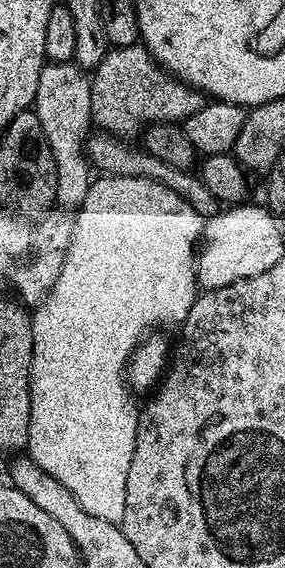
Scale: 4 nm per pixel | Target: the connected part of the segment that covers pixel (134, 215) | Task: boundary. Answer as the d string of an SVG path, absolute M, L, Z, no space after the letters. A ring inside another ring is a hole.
M99 176L92 181L89 192L85 192L85 200L77 208L77 213L74 215L73 221L75 223L75 232L71 237L71 244L67 249L67 255L65 256L65 264L61 268L61 274L57 276L57 284L53 284L53 288L48 292L46 298L42 302L38 303L34 307L31 314L31 327L33 328L33 360L31 361L31 415L29 416L29 436L27 437L27 444L25 447L26 453L30 459L40 466L45 472L53 478L53 480L60 481L76 497L77 503L86 513L93 517L100 517L101 520L111 521L113 523L122 523L125 516L125 480L129 476L129 464L133 460L133 448L135 447L135 429L139 427L139 410L137 405L131 397L133 397L133 391L130 386L127 385L127 379L125 377L125 371L127 368L127 361L131 358L131 353L139 347L139 343L143 341L145 335L148 332L154 331L156 328L163 328L159 326L171 326L174 324L181 324L189 316L189 308L193 308L197 297L197 283L195 281L195 259L197 257L197 247L201 241L201 235L203 232L203 224L205 219L198 215L197 212L190 207L176 194L159 182L155 182L149 178L116 178L114 176Z

